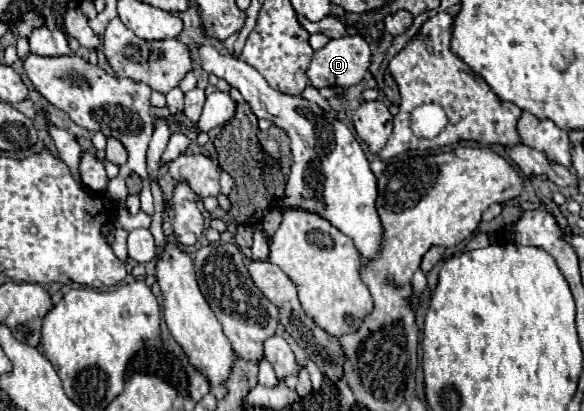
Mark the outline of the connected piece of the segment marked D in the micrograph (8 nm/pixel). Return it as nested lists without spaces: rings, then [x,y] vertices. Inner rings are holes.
[[[343,36],[329,40],[321,50],[315,50],[307,76],[311,86],[353,86],[359,84],[371,64],[369,42],[361,36]]]

